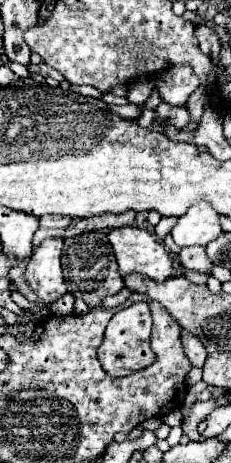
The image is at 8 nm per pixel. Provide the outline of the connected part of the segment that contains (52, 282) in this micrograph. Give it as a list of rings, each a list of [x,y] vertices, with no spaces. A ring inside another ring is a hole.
[[[46,238],[32,254],[32,260],[26,268],[26,280],[44,304],[52,304],[62,294],[66,294],[60,266],[62,244],[62,238]]]

